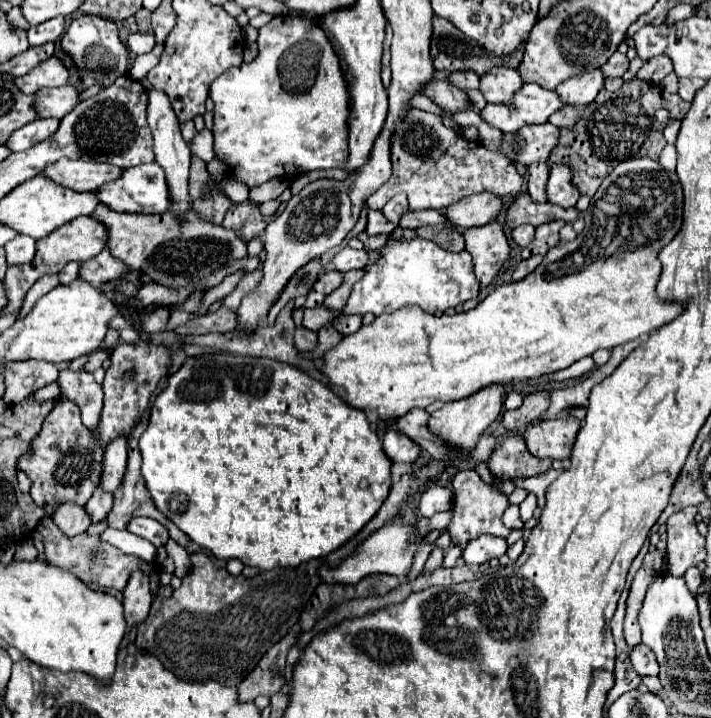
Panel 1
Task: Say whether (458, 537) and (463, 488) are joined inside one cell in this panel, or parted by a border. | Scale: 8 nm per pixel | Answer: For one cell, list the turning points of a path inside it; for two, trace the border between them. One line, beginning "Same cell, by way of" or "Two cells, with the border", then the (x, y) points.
Same cell, by way of (458, 535)

